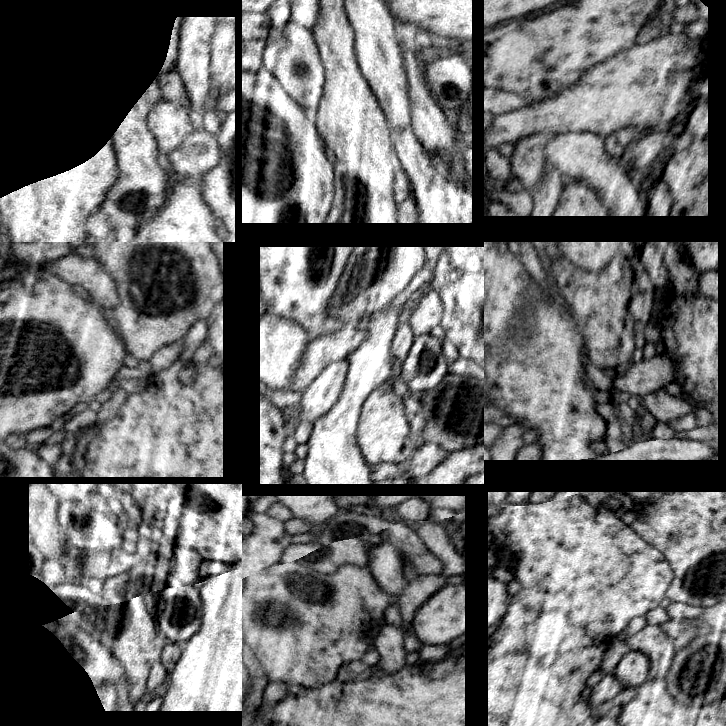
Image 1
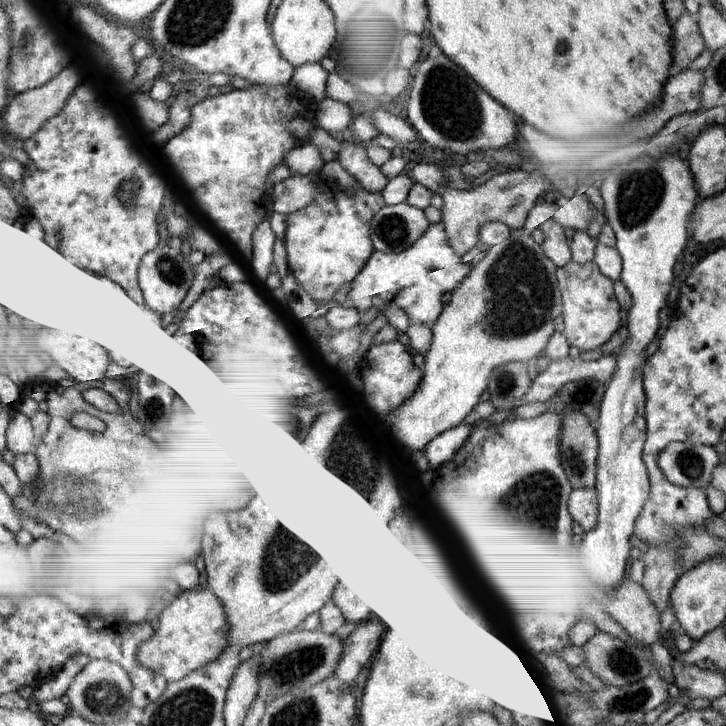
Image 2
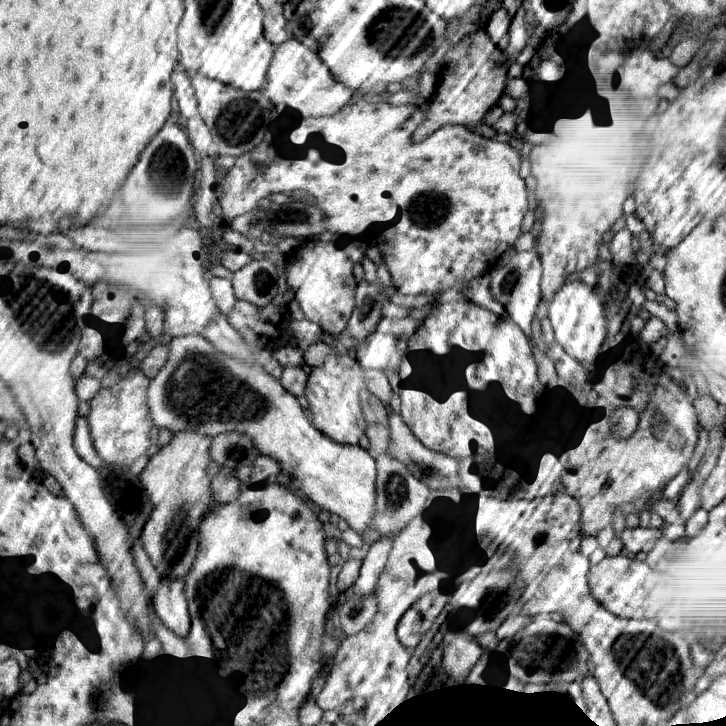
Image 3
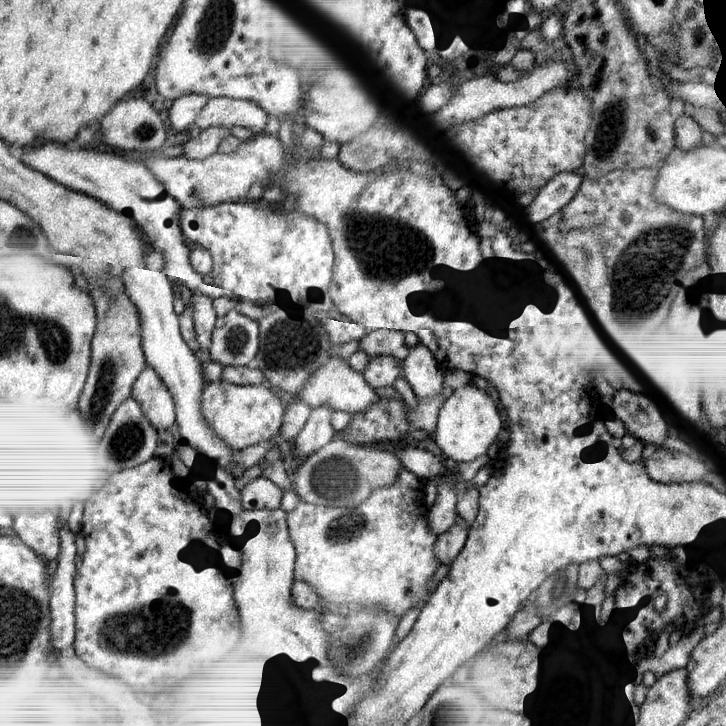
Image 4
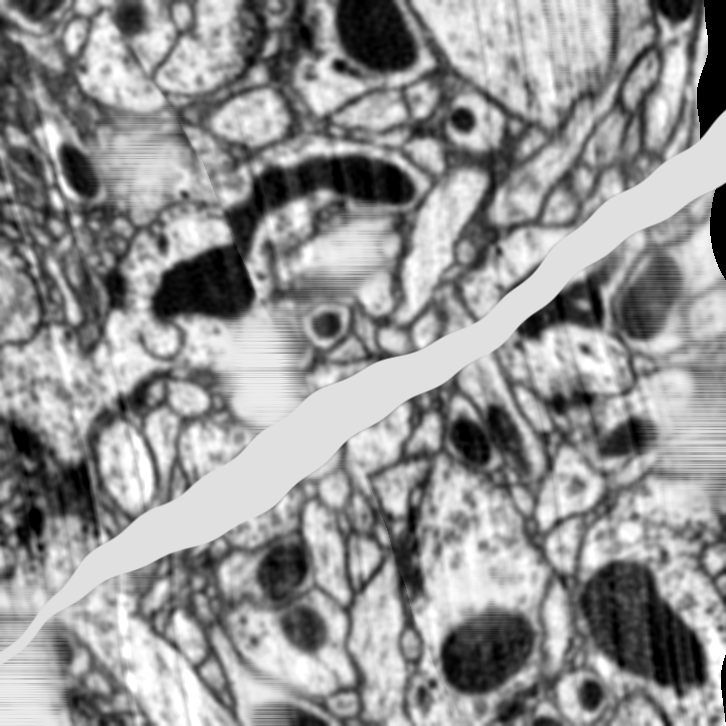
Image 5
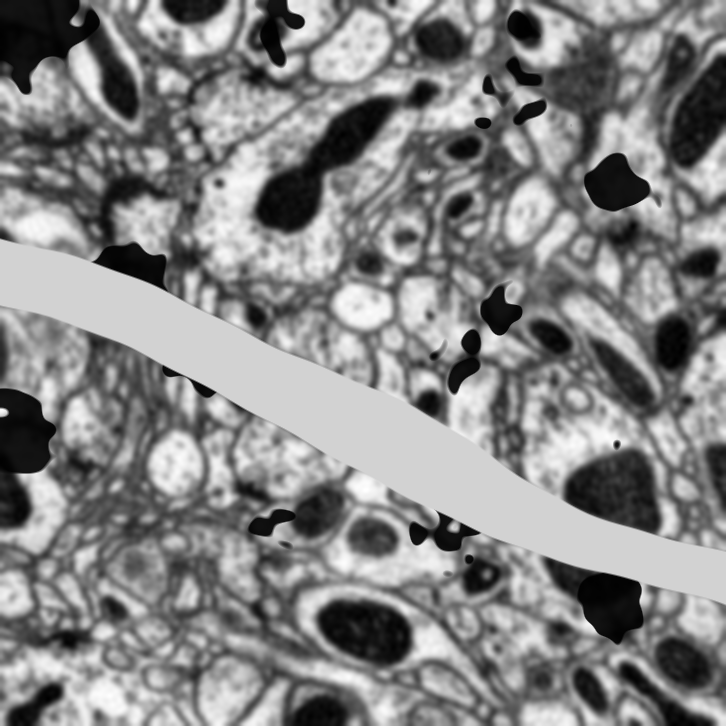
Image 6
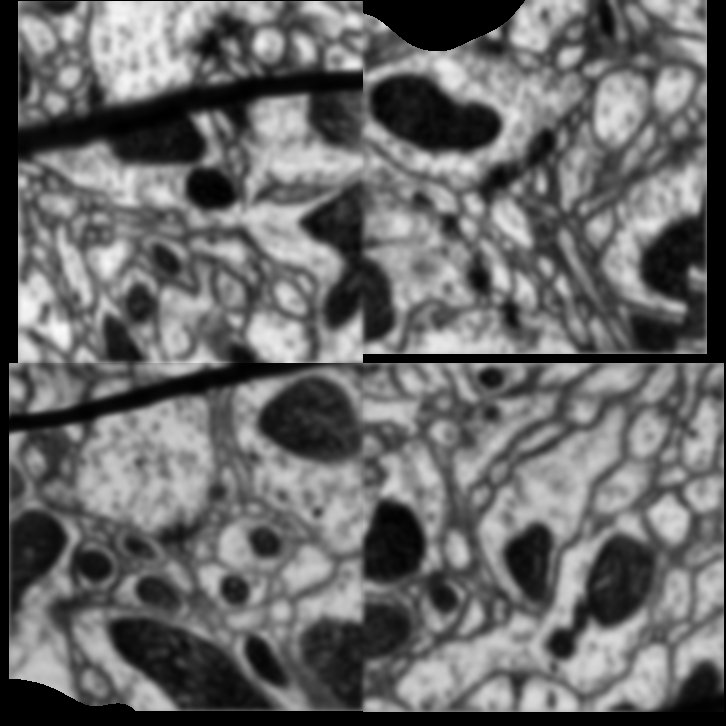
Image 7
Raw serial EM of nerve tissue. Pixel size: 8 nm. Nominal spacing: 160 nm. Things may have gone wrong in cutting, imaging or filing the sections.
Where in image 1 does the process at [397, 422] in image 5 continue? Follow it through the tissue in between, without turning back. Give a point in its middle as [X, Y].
[380, 433]

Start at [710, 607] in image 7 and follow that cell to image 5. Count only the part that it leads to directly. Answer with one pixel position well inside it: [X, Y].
[708, 319]

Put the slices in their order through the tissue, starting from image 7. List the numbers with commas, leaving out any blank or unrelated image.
7, 1, 4, 5, 6, 3, 2

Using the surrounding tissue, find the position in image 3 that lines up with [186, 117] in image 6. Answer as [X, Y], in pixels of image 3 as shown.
[510, 73]

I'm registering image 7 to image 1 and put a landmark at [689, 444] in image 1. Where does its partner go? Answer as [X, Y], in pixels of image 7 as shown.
[447, 186]

